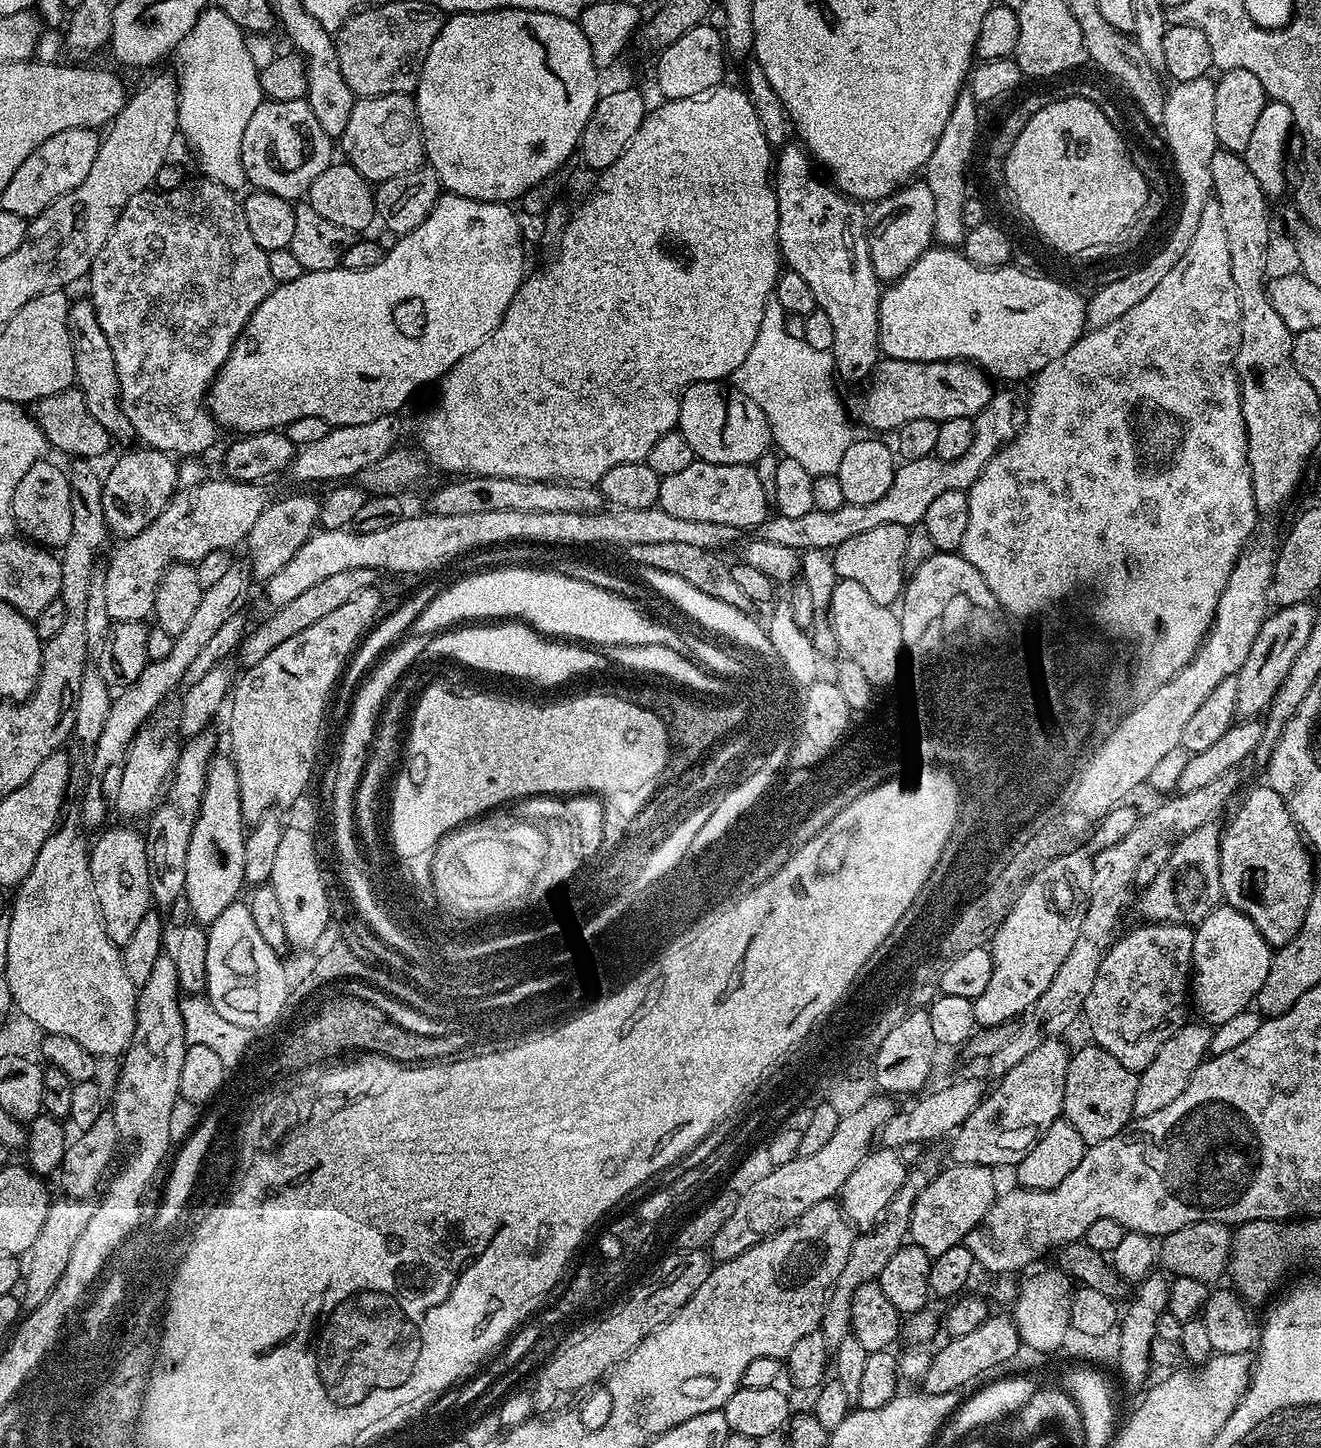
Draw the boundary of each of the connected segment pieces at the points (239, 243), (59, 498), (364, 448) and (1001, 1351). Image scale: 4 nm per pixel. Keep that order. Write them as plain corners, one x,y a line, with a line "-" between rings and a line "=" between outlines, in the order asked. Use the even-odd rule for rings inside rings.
199,179
193,184
179,184
169,192
149,190
134,194
134,198
126,202
126,210
122,210
110,238
106,238
102,250
98,250
92,270
86,277
86,285
88,284
89,290
92,291
90,299
98,314
98,323
106,333
110,350
114,350
114,366
118,366
120,383
120,405
126,418
130,418
130,424
134,426
135,439
141,445
156,448
159,452
167,452
176,458
200,458
203,457
203,452
208,452
215,446
218,425
206,403
208,389
220,373
221,366
230,358
230,350
235,346
237,338
244,333
248,319
252,317
254,310
258,310
258,306
274,287
268,253
262,250
262,246
258,246
258,242
254,242
250,226
246,226
243,203
238,199
237,193
233,189
223,188
221,184
215,184
213,180
=
51,459
39,460
30,470
26,470
18,490
14,490
12,519
15,527
20,528
29,541
35,542
49,550
63,549
66,538
70,538
72,529
72,494
62,490
62,468
51,464
=
390,415
378,418
374,422
362,422
354,426
329,427
326,438
305,444
297,451
296,458
290,465
290,476
296,480
336,480
332,482
354,478
366,466
370,466
370,462
378,462
378,458
382,458
401,443
400,424
396,419
395,415
=
989,1315
988,1320
982,1322
982,1326
978,1326
978,1330
973,1330
970,1334
953,1336
945,1341
937,1352
931,1353
928,1369
922,1379
922,1390
926,1394
960,1392
967,1384
974,1383
979,1376
986,1375
991,1368
1014,1359
1016,1351
1022,1348
1015,1322
1007,1315

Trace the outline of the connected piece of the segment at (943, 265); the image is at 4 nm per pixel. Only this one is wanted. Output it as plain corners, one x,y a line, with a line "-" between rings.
933,246
902,274
902,278
891,281
883,289
880,298
880,351
887,359
905,360
906,362
938,362
939,360
963,360
969,364
977,365
984,369
989,377
1000,380
1024,380
1036,375
1042,366
1050,366
1054,358
1062,358
1070,346
1074,346
1084,335
1088,322
1088,306
1085,297
1079,296
1068,284
1063,284
1062,279
1050,276
1027,274
1023,275
1020,271
1015,272
984,272
978,266
970,263
955,247
952,246

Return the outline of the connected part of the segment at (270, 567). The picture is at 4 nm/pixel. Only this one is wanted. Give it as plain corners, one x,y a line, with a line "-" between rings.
284,496
281,500
273,499
264,507
246,541
247,559
257,581
268,581
294,558
294,554
298,554
301,546
317,531
321,507
321,501
312,496

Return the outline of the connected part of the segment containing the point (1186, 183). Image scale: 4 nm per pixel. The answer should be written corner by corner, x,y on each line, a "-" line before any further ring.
1203,76
1190,82
1173,83
1164,97
1166,110
1162,114
1162,139
1166,152
1172,155
1180,188
1184,191
1184,205
1176,220
1176,232
1180,236
1180,242
1178,240
1176,246
1179,251
1189,249
1190,242
1194,242
1194,234
1198,234
1198,226
1202,222
1202,210
1206,210
1214,196
1210,161
1218,151
1214,130
1215,89
1216,80

